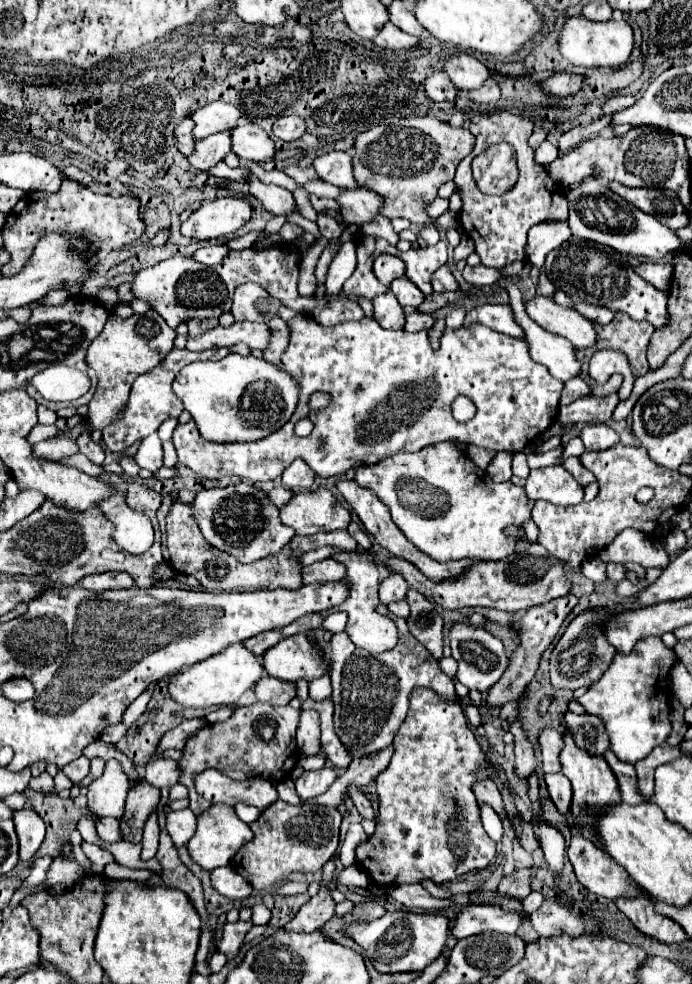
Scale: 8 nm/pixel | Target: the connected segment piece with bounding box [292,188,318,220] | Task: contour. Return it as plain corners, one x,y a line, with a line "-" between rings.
296,188
294,192
292,192
292,196
294,196
294,202
296,202
296,208
298,208
298,212
304,216
304,218
308,218
308,220
316,220
316,210
312,208
312,204
310,204
310,194
304,190
304,188

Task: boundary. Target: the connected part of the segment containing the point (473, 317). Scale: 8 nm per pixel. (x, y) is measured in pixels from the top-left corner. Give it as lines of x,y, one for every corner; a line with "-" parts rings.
482,304
482,306
468,310
466,318
464,318
464,326
470,326
474,322
484,324
484,326
488,326
500,334
512,336
512,338
524,338
522,328
512,318
512,310
504,304

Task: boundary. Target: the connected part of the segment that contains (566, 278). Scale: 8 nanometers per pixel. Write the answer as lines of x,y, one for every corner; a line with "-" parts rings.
572,236
570,240
562,242
558,248
554,248
546,256
544,268
546,268
548,280
558,290
564,290
574,302
604,306
604,308
610,308
612,312
620,310
636,320
648,320
656,328
664,326
668,320
666,292
656,290
648,282
644,284
644,280
634,272
634,268
626,262
626,258
608,246

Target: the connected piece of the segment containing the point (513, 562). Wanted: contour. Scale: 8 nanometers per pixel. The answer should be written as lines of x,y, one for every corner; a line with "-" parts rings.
530,544
526,552
514,552
512,556
508,556
508,560
498,560
496,564
474,564
472,568
468,568
468,572
464,572
464,576
460,576
460,580
444,580
442,584
428,580
414,564
394,556
388,560
388,570
404,576
410,588
422,592
426,598
446,610
484,606
506,612
522,612
532,606
546,604
554,598
568,596
572,588
572,580
564,572
560,560
544,552
540,544

